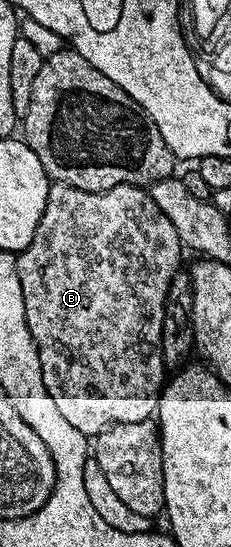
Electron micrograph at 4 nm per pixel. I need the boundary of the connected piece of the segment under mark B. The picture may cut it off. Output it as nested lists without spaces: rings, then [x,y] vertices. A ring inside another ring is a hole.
[[[53,183],[48,190],[46,210],[38,222],[38,230],[34,230],[34,238],[30,238],[30,246],[16,256],[18,282],[22,282],[22,302],[26,306],[26,326],[36,343],[42,366],[42,382],[46,382],[46,390],[50,398],[58,406],[58,411],[72,425],[89,438],[95,438],[115,424],[133,424],[153,419],[160,407],[160,393],[166,383],[166,365],[160,353],[162,342],[162,314],[166,306],[166,294],[170,290],[170,282],[181,271],[180,252],[182,245],[178,238],[178,230],[170,223],[170,218],[158,210],[151,195],[143,187],[134,184],[114,186],[105,192],[87,192],[72,188],[68,184]]]

